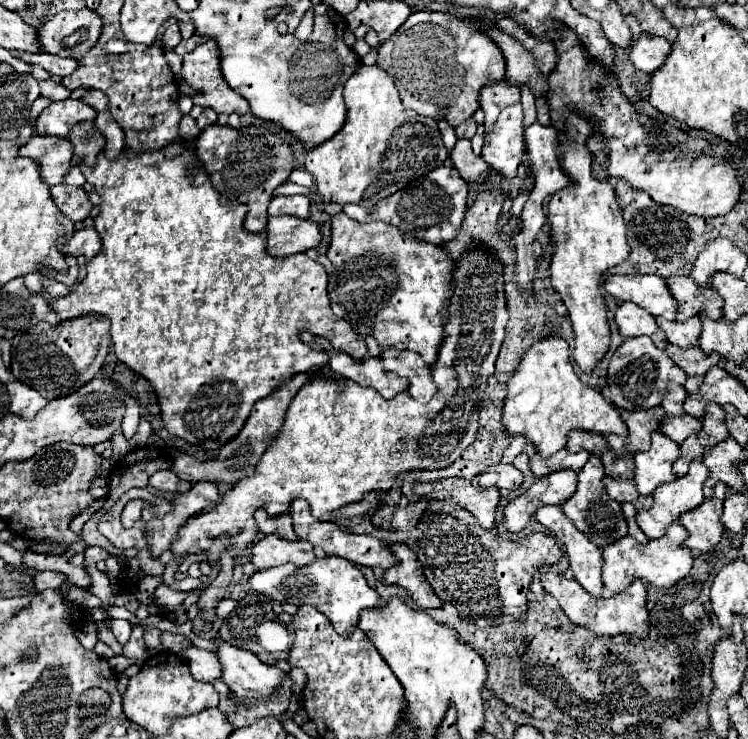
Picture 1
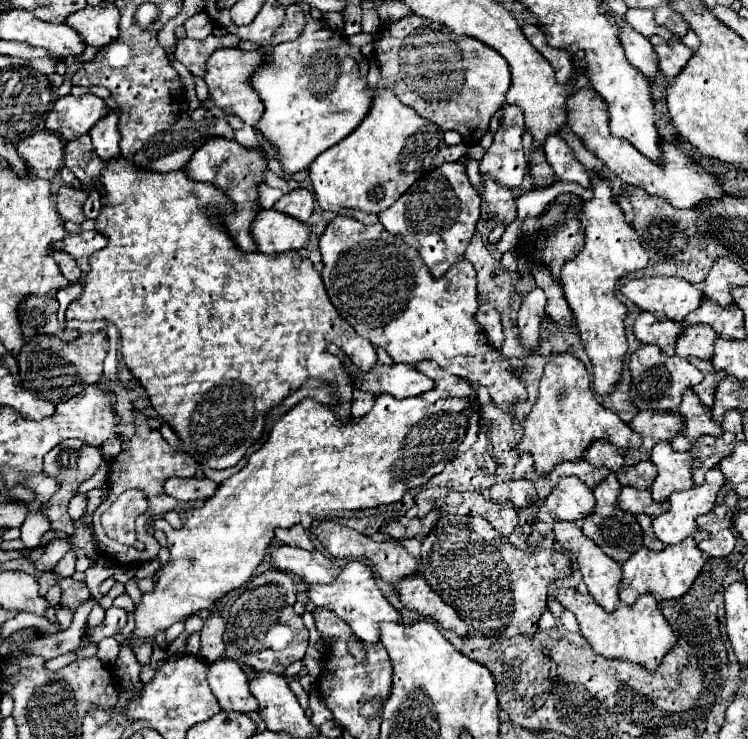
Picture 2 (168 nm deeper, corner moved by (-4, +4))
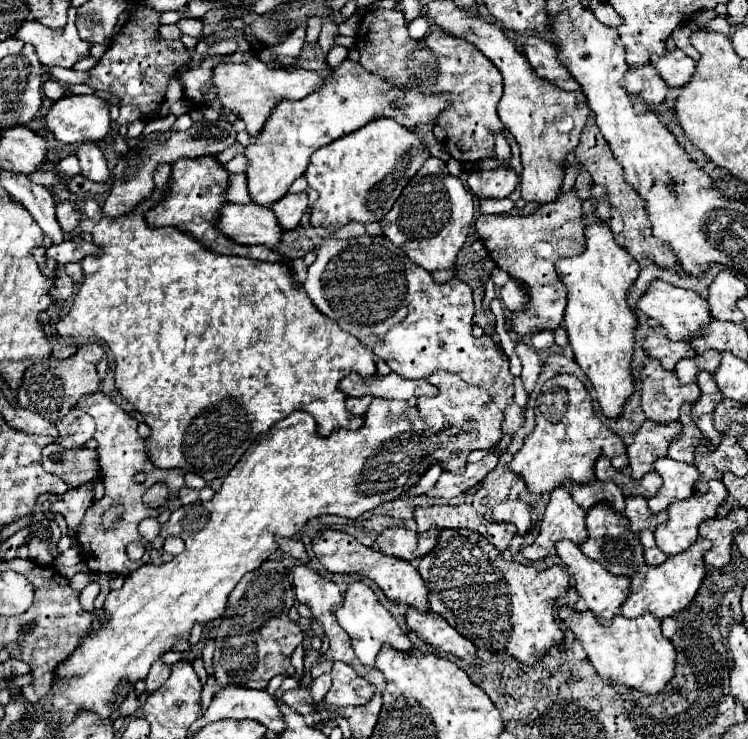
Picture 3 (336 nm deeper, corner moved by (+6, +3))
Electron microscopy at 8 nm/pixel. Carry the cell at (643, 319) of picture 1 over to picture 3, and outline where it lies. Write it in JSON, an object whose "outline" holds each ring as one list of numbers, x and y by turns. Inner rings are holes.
{"outline":[[650,328,648,338,644,340,642,346,646,352,650,352,650,358,656,358,662,362,662,366,670,372,674,372,676,362,680,362,682,358,694,358,696,352,688,342,672,342,664,330,654,330]]}

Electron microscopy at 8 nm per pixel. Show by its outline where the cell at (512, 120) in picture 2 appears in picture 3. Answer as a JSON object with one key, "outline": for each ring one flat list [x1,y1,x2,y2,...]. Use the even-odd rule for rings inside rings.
{"outline":[[508,168,474,172,468,178,470,192,480,200,508,198,516,186,518,186,518,176,514,170,508,170]]}

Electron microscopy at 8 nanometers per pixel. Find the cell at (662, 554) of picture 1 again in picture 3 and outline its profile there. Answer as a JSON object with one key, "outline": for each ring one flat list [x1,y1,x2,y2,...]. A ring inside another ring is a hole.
{"outline":[[700,538,694,546,690,546,690,550,680,552,676,556,670,556,660,566,644,564,638,570,638,574,632,578,630,596,622,604,622,616,638,618,640,614,650,612,658,620,664,620,664,618,676,616,682,610,686,610,690,606,690,602,696,598,696,594,700,590,700,584,706,576,706,564,704,564,704,552,706,550,710,550,710,540]]}

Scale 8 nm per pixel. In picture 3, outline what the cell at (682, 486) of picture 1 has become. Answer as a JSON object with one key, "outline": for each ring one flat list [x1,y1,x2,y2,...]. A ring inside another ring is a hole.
{"outline":[[712,480,708,494,696,494,688,500,678,500,668,508,670,520,656,528,656,546,668,556,688,550,698,540,698,526,708,518,716,518,718,506,728,500,728,490,722,480]]}

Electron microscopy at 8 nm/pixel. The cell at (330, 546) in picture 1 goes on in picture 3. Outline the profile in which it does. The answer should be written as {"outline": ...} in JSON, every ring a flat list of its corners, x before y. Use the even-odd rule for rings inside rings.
{"outline":[[326,530,318,538,314,538,312,550,314,550,316,558,320,560,320,564,330,574,364,574,366,578,376,582,376,586,386,594,388,600,402,602,406,606,416,608,418,612,428,612,430,610,428,598,426,598,428,588,426,588,424,580,420,578,418,570,410,562,386,556,386,554,382,554,378,550,372,550,372,548,366,548,354,536,344,534,344,532,336,532,336,530]]}

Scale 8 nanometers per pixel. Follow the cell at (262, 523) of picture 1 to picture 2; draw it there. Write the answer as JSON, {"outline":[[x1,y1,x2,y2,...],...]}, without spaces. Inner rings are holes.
{"outline":[[292,525,288,529,276,529,274,535,276,535,276,541,280,541,280,543,292,545,292,547,302,547,302,549,314,549,314,545,302,525]]}

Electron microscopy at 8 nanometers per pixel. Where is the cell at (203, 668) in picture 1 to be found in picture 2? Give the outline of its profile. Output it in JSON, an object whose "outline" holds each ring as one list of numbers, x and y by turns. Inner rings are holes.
{"outline":[[216,659,208,665,208,685,224,711,248,713,258,709,258,701,248,689,246,673,236,661]]}

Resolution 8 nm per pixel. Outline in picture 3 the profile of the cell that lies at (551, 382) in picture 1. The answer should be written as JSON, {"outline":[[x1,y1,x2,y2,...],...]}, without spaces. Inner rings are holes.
{"outline":[[558,374,548,380,536,398,536,428,524,440,524,446,510,464,510,470,524,478,530,494,544,494,564,486,566,480,574,484,588,484,596,480,594,464,600,456,610,458,612,466,620,472,628,466,626,444,620,436,608,430,592,410,592,398,584,384,568,374]]}

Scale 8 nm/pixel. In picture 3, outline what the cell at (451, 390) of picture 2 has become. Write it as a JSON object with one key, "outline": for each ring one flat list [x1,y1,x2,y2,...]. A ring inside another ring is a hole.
{"outline":[[440,370,432,374,428,382,434,384,440,392,436,398,418,398,416,408,438,438,434,448,434,464,438,464,446,472,462,474,470,452,490,450,502,440,502,412,498,410,498,406,494,406,486,390,462,382,456,374]]}

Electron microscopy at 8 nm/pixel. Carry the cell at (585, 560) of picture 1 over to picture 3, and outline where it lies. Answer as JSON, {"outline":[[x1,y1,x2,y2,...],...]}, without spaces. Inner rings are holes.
{"outline":[[560,540,556,542,556,552,562,558,562,564,566,566,566,570,572,574,574,582,576,582,576,590,578,594,584,598,584,602,588,604,588,608,594,612,594,616,602,622,602,624,610,624,612,618,618,614,622,602,628,598,630,594,630,578,626,576,614,576,610,572,606,572,598,562,586,558,580,548,570,542,570,540]]}

